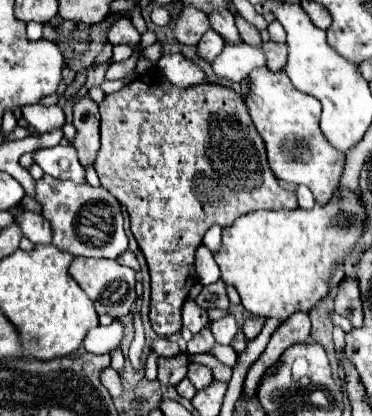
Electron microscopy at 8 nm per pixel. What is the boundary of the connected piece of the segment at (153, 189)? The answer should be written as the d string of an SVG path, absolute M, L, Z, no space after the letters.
M152 68L146 74L138 76L134 82L126 84L122 90L104 96L104 100L100 102L100 116L102 116L102 124L100 124L102 148L98 152L94 168L98 172L98 178L100 178L102 186L110 194L114 194L118 198L118 202L126 208L126 212L130 214L130 230L132 230L132 234L134 234L134 238L136 238L136 242L138 242L138 246L140 246L140 250L142 250L142 254L144 254L144 258L148 262L148 270L150 270L150 286L152 286L150 324L152 324L152 328L154 328L154 332L158 336L170 336L170 334L180 332L180 328L182 328L182 304L188 298L190 288L198 282L198 276L196 276L196 270L194 270L194 252L202 244L202 238L204 238L206 230L212 224L220 224L222 228L226 228L238 216L244 216L244 214L254 212L254 210L280 210L280 208L292 210L292 208L298 208L296 194L284 190L278 184L276 176L270 172L268 160L266 160L266 148L264 148L262 138L258 136L258 132L256 132L256 128L254 128L254 124L250 120L250 114L246 112L244 100L242 100L240 94L236 94L230 88L216 86L216 84L198 84L198 86L190 86L190 88L178 88L178 86L170 84L164 78L160 68Z

